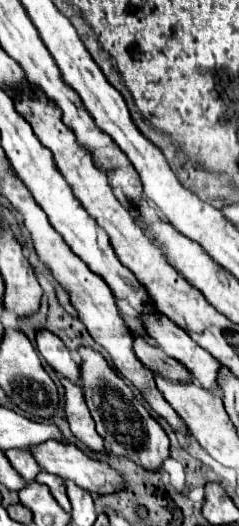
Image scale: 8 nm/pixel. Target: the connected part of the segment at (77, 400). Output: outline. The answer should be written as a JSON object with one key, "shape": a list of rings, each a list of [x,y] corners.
{"shape":[[[61,378],[61,382],[65,386],[65,400],[67,400],[65,402],[65,414],[67,414],[71,432],[75,434],[75,438],[79,438],[83,444],[87,444],[93,452],[109,454],[105,450],[103,438],[95,430],[95,422],[93,422],[93,418],[89,414],[83,390],[77,384],[69,382],[67,378]]]}

